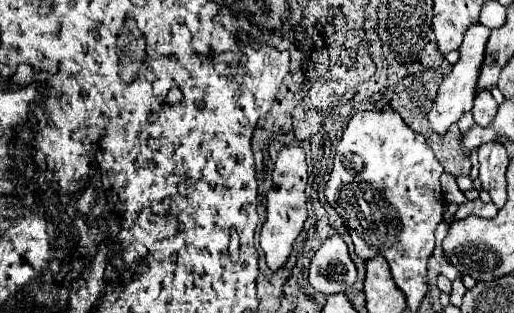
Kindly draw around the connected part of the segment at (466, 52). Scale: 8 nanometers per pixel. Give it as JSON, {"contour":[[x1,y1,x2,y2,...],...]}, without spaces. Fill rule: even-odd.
{"contour":[[475,24,469,26,469,30,465,32,463,44,459,48,459,62,453,66,453,70,447,74,447,78,441,82,439,92,437,92,437,100,431,108,431,112,427,114,431,130,437,134,445,134,449,130,451,124,459,122,461,114,469,112,473,108,473,96,475,96,475,78,479,78,479,66,483,62,483,50,489,38,489,28,485,28,483,24]]}

